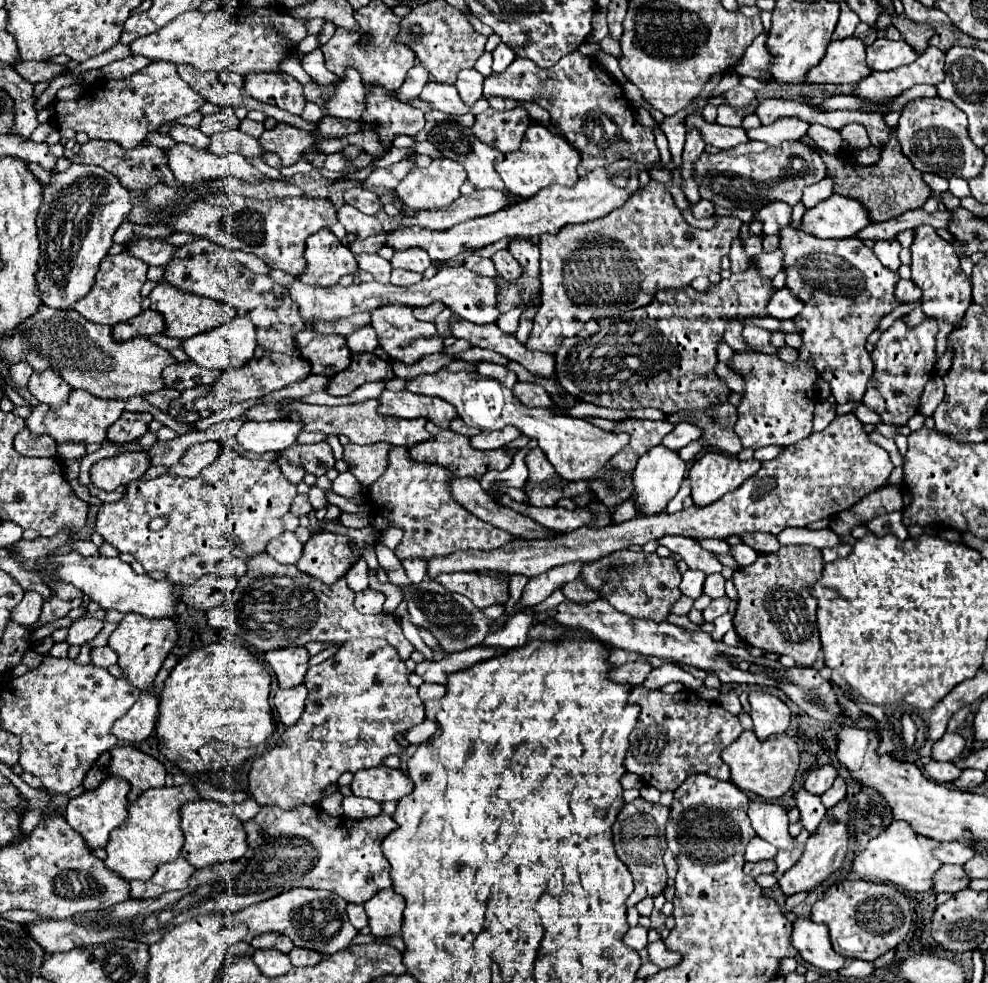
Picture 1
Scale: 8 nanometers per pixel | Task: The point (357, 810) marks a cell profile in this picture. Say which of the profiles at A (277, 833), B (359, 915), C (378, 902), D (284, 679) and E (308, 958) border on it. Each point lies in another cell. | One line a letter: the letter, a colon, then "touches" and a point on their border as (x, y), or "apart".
A: touches (361, 817)
B: apart
C: apart
D: apart
E: apart

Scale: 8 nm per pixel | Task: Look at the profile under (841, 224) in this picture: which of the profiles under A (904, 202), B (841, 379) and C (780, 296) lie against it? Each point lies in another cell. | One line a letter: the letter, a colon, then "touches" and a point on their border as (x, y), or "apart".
A: touches (858, 201)
B: touches (824, 238)
C: apart

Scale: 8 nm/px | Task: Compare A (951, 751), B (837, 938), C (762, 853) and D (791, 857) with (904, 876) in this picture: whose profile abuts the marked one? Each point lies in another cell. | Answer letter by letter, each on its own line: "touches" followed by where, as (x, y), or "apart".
A: apart
B: touches (877, 882)
C: apart
D: apart

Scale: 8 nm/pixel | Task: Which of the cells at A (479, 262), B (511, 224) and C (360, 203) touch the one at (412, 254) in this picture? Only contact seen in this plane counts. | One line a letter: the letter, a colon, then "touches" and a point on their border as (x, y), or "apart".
A: apart
B: touches (418, 247)
C: apart

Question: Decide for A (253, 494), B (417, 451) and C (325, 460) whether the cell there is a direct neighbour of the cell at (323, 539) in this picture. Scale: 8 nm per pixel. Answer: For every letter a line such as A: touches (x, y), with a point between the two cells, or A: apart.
A: apart
B: apart
C: apart

